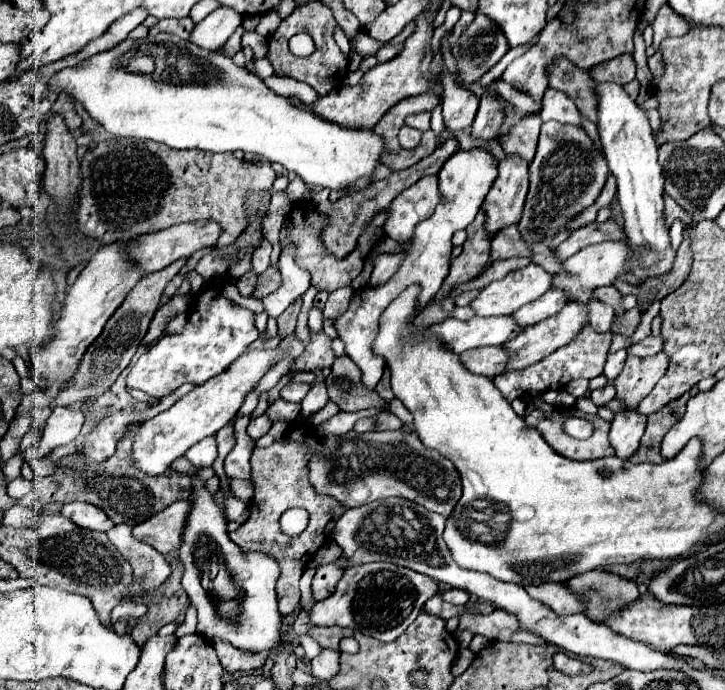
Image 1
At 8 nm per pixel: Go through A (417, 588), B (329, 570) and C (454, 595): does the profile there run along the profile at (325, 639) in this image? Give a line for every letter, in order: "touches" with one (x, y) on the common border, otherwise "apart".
A: touches (334, 625)
B: apart
C: apart

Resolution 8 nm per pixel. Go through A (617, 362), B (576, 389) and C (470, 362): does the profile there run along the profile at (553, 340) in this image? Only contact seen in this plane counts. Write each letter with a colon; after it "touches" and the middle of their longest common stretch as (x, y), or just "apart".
A: apart
B: apart
C: touches (506, 357)

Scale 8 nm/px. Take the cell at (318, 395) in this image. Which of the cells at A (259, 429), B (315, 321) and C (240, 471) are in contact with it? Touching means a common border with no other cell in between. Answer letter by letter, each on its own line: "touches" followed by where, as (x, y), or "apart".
A: apart
B: apart
C: apart

